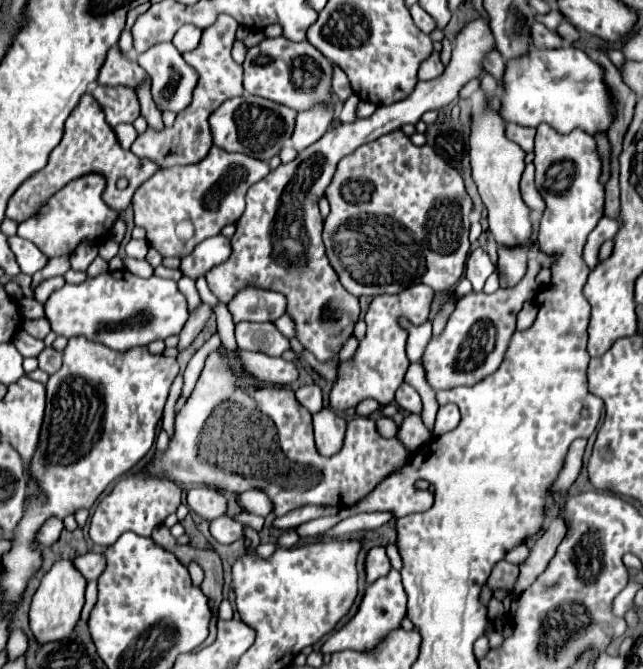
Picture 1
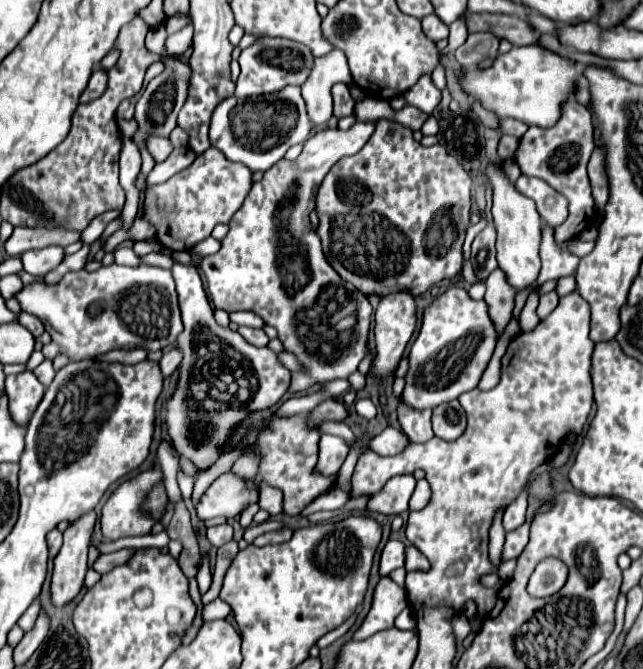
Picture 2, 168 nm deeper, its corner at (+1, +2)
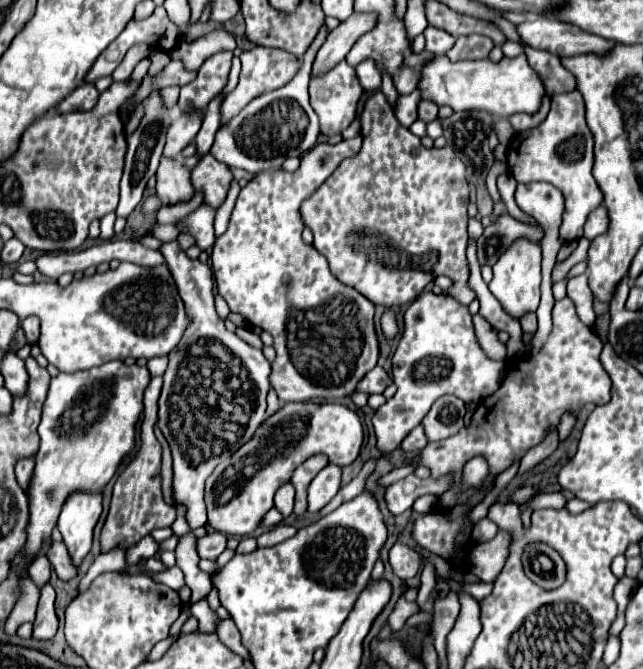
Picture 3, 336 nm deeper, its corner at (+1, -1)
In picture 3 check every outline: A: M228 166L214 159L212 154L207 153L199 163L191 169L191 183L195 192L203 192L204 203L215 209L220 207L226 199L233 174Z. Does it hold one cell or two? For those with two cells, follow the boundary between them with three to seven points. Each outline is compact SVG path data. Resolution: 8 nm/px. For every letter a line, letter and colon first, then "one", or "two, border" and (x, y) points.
A: one

